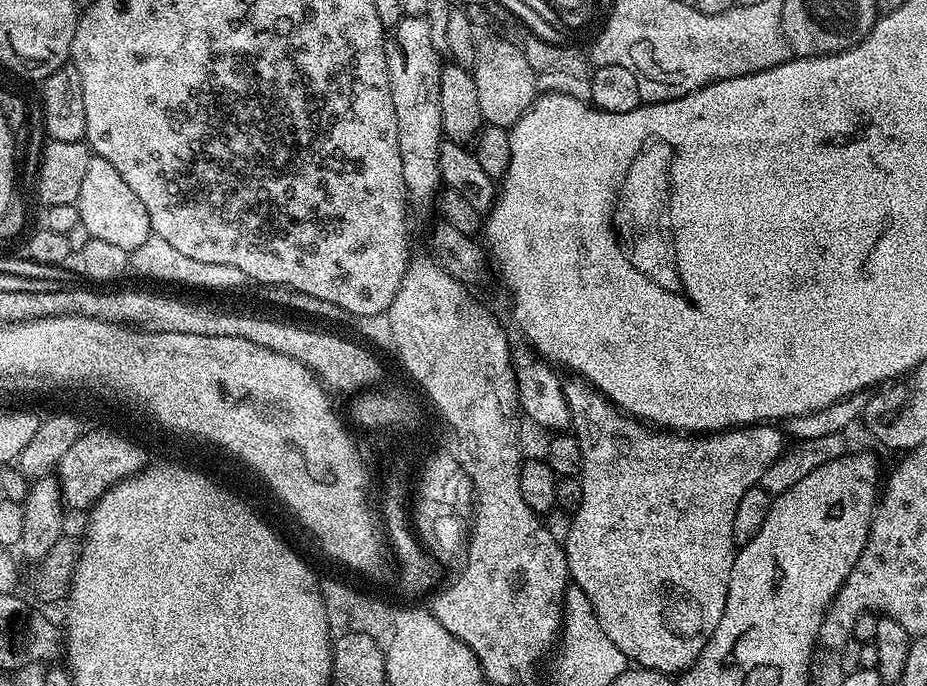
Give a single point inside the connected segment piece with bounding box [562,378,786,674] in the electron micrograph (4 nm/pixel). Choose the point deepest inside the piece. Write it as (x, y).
(652, 543)

